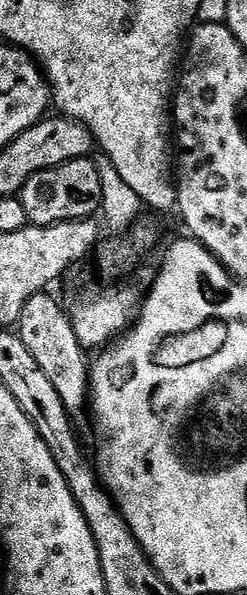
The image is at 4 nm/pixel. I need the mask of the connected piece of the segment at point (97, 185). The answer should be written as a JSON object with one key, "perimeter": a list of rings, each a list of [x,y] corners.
{"perimeter":[[[94,159],[70,160],[61,166],[41,170],[25,182],[18,194],[21,206],[25,206],[28,225],[44,228],[70,220],[86,220],[94,217],[103,207],[101,174]]]}

